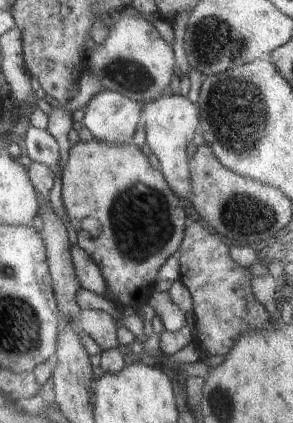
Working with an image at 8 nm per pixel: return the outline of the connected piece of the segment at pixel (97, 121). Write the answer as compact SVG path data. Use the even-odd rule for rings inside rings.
M118 91L100 92L85 108L82 123L94 138L112 145L130 145L140 116L140 103Z

